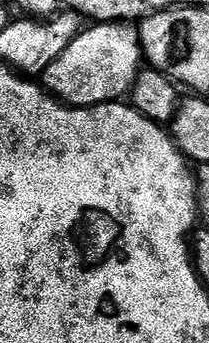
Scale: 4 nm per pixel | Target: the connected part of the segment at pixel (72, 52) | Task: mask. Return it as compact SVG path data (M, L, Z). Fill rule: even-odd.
M123 21L95 23L80 31L78 37L67 46L65 53L61 53L61 57L57 57L57 61L45 69L41 83L60 103L69 107L100 107L103 103L114 103L130 96L143 62L143 49L139 45L139 33L134 26Z

